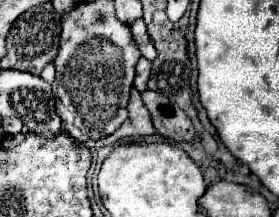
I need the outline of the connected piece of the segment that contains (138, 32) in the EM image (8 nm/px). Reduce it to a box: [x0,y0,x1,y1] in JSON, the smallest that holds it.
[130,19,156,61]

